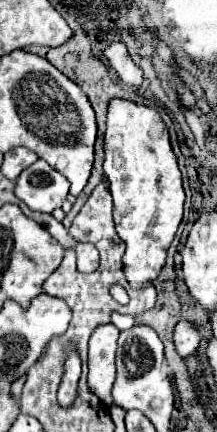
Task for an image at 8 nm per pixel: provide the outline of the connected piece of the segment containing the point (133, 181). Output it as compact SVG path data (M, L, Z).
M115 98L109 104L105 132L105 176L113 196L113 220L119 238L127 244L123 268L131 286L157 278L165 264L167 248L173 242L183 218L185 192L177 158L169 144L169 132L157 110Z

